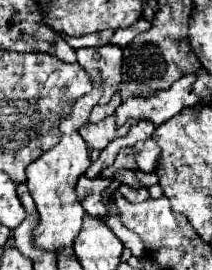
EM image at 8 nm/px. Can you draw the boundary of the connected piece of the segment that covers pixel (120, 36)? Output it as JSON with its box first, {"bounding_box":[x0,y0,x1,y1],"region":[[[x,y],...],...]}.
{"bounding_box":[110,19,150,47],"region":[[[140,19],[138,23],[134,23],[134,25],[126,27],[126,29],[116,29],[114,35],[112,35],[112,39],[110,39],[110,43],[118,45],[118,47],[126,47],[138,33],[142,33],[146,29],[150,29],[150,23],[144,21],[144,19]]]}

